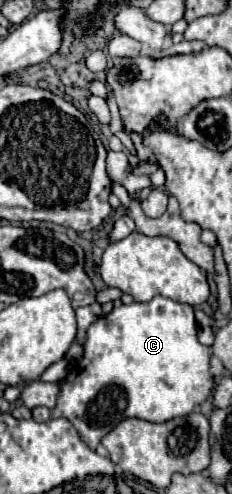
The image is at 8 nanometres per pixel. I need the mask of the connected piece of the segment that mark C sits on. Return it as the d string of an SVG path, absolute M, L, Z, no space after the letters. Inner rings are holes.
M156 297L148 303L130 303L114 307L110 313L100 315L88 329L84 341L84 355L70 365L68 375L58 383L60 395L56 407L36 407L32 409L32 419L48 421L56 417L66 417L82 437L82 441L96 449L116 423L126 417L144 419L150 423L164 423L174 417L182 417L194 411L212 391L210 375L210 353L208 347L198 341L198 325L190 305L176 303L166 297Z

